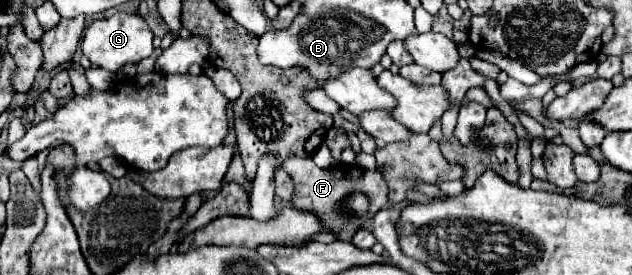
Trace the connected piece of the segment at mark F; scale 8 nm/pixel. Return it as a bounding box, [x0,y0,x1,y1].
[281,156,389,240]

